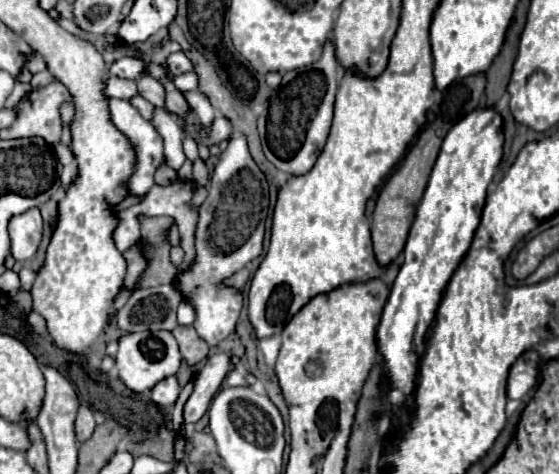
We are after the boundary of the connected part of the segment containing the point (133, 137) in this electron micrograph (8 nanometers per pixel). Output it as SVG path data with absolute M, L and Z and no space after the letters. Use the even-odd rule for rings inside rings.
M109 99L109 109L115 127L129 135L129 141L137 151L137 171L133 173L133 179L129 179L129 191L131 195L143 195L155 185L153 175L165 161L163 137L129 101Z

